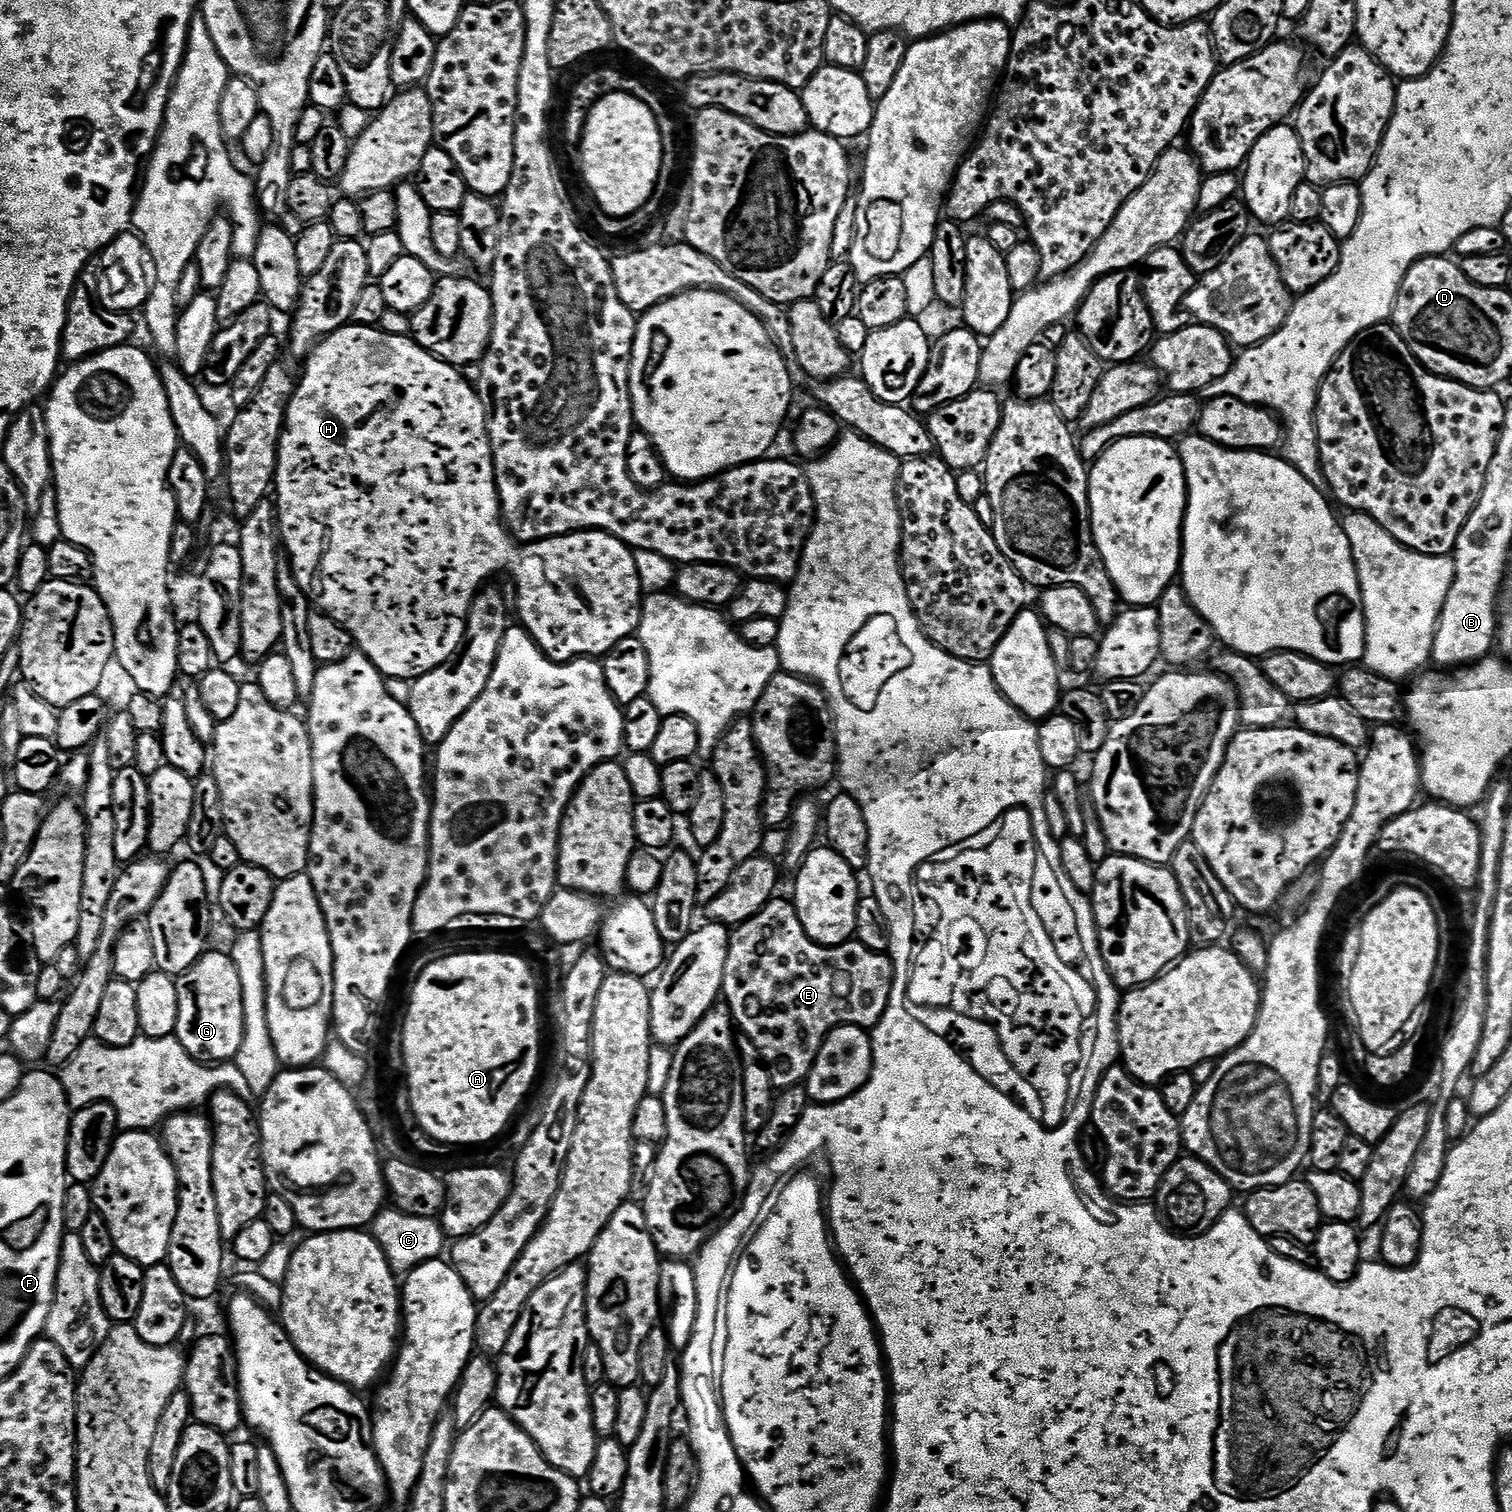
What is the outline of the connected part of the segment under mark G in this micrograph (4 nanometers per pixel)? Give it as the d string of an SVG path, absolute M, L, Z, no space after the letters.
M205 951L190 970L175 977L178 990L178 1022L174 1033L177 1040L196 1061L206 1065L235 1061L244 1041L244 1011L242 1010L242 982L238 979L238 966L234 966L231 956Z

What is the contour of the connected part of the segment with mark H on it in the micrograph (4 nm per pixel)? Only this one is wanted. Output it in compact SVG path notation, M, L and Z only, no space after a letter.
M347 323L344 327L332 332L324 337L315 348L312 349L307 357L308 365L304 368L304 377L299 377L296 385L296 391L292 394L292 401L288 404L288 412L284 416L284 431L280 433L280 454L276 458L276 479L274 481L274 503L278 517L278 531L283 547L286 549L286 555L292 562L292 568L296 571L298 586L308 595L309 601L319 611L325 612L330 618L334 618L345 628L352 636L355 647L367 656L377 670L382 673L389 681L405 680L411 682L417 680L422 674L432 672L442 662L446 662L451 656L455 656L460 644L464 641L464 628L468 624L468 611L472 605L472 599L477 592L481 591L489 583L491 576L496 576L499 572L515 569L520 562L522 555L517 541L513 540L512 535L508 533L505 521L502 519L500 511L500 495L496 489L496 471L492 461L492 440L488 437L488 415L484 409L484 403L480 400L479 391L463 376L461 369L454 364L447 364L445 360L439 360L433 352L428 352L421 344L416 343L415 339L407 335L395 336L392 332L383 332L383 327L373 326L371 324Z

